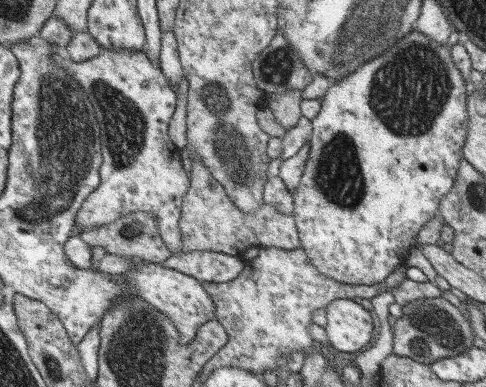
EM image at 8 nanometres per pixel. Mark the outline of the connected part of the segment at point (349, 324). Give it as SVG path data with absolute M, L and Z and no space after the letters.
M335 299L323 308L327 320L323 329L332 347L343 353L367 347L373 333L373 321L360 304L349 299Z

